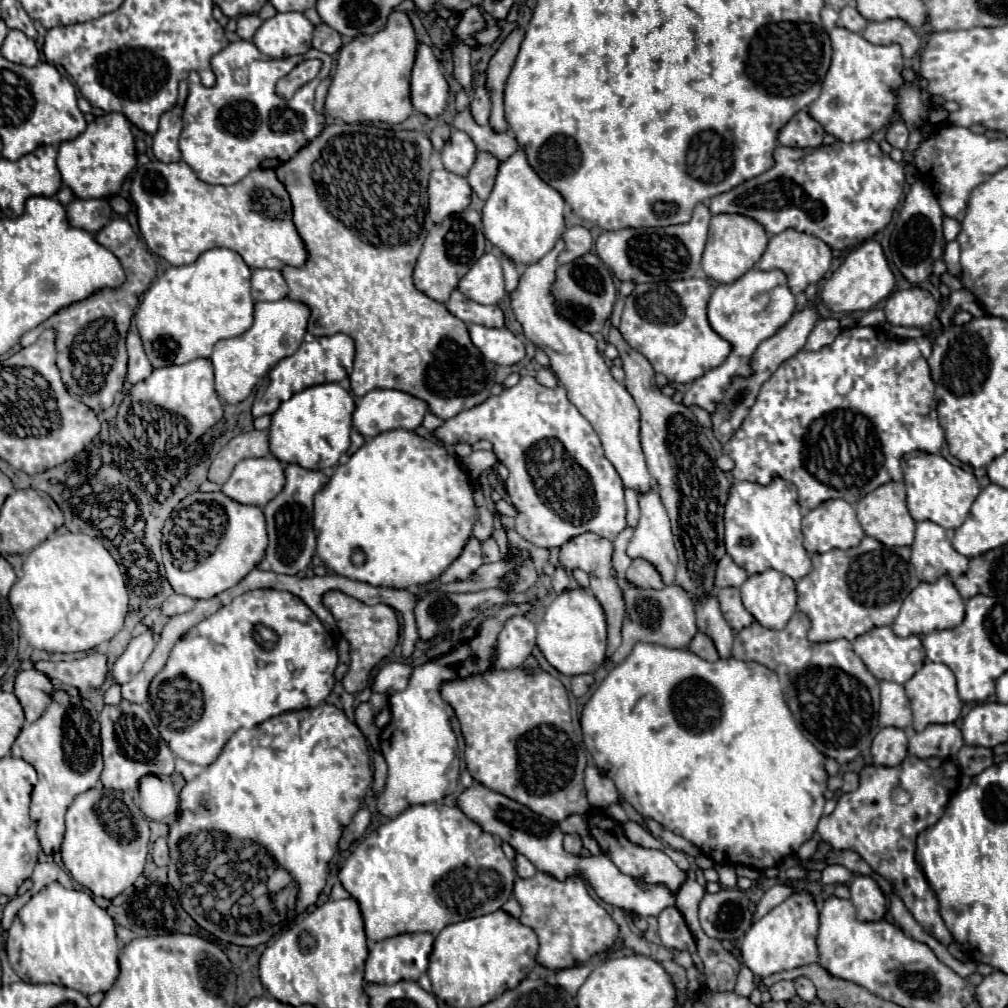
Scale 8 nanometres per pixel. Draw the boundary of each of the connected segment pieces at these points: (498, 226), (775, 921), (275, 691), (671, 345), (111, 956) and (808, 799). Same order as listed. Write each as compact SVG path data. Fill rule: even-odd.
M518 149L500 163L494 189L482 209L482 221L486 223L484 235L496 249L514 263L528 265L552 251L554 243L564 233L564 199L534 173L526 161L524 149Z
M794 893L750 927L740 949L742 953L740 959L756 977L768 977L780 971L808 965L818 961L816 935L818 935L818 911L812 897L808 893Z
M276 589L248 591L192 627L174 645L166 667L150 683L150 717L176 757L206 767L216 761L230 735L240 727L252 729L270 717L324 703L336 683L336 665L338 653L332 635L300 597ZM190 681L198 683L200 695L190 695Z
M680 279L664 283L644 283L626 297L620 321L624 339L640 351L656 373L666 375L670 383L692 383L710 369L722 365L732 345L712 331L706 319L706 305L712 287L706 279Z
M50 883L16 915L6 939L8 961L26 983L54 983L84 995L108 991L118 977L118 939L112 917L84 891Z
M636 643L632 653L608 673L608 677L600 683L596 693L584 705L580 723L582 723L586 749L590 751L596 767L614 781L618 793L640 815L652 817L672 833L688 839L698 849L702 849L706 857L710 857L716 863L722 863L722 865L744 863L760 871L776 867L786 855L796 853L802 843L812 839L816 825L822 817L822 809L826 803L824 791L826 791L826 779L828 779L824 771L824 755L818 753L818 749L814 749L810 741L806 741L806 737L800 731L800 725L796 725L796 720L782 697L778 675L760 663L738 661L734 657L718 659L710 663L688 649L668 649L654 643Z

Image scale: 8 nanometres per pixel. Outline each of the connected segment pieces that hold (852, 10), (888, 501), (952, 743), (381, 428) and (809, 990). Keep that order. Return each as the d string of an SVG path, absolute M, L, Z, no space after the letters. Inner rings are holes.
M850 3L846 5L842 11L840 11L840 19L838 19L838 27L844 27L848 31L854 31L854 33L860 33L864 31L868 25L868 21L858 13L856 5Z
M888 481L886 485L880 485L872 493L868 493L856 507L858 521L868 537L874 537L876 541L884 543L886 547L900 547L900 545L912 545L914 541L914 519L910 517L906 509L906 491L902 481Z
M950 723L950 725L928 725L922 733L914 733L908 741L908 753L916 755L920 759L928 757L952 757L964 747L962 731Z
M372 389L360 401L356 401L356 407L352 413L352 425L364 437L374 437L374 435L390 431L390 429L414 431L416 427L420 427L426 411L428 411L428 405L408 393L394 391L394 389Z
M798 977L798 979L794 979L794 983L796 983L798 995L800 995L806 1003L812 1003L812 1001L816 999L816 987L814 987L814 983L812 983L808 977Z

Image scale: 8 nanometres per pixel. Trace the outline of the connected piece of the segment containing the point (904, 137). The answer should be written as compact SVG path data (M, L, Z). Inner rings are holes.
M898 121L898 123L892 123L892 127L890 127L888 133L886 133L886 139L888 139L888 143L890 143L892 147L906 149L906 145L908 145L908 135L910 135L910 131L906 129L906 125L904 125L902 121Z

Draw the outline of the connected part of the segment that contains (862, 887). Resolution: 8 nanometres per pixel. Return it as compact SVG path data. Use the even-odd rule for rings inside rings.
M858 875L852 885L852 905L856 909L856 915L860 921L880 921L886 915L886 899L882 895L882 889L872 877Z

